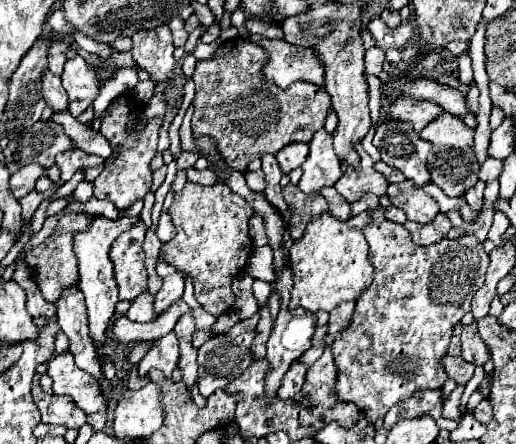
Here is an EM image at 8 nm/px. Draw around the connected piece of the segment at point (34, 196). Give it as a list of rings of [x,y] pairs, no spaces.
[[[54,184],[54,187],[52,187],[52,191],[50,191],[48,195],[40,195],[40,193],[32,191],[32,193],[28,193],[28,195],[22,197],[22,199],[20,199],[20,205],[22,205],[22,213],[24,213],[24,221],[30,221],[36,209],[38,209],[40,201],[43,201],[44,199],[51,197],[59,187],[60,185]]]

